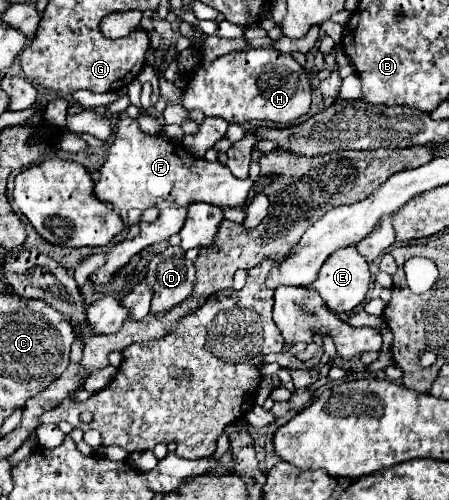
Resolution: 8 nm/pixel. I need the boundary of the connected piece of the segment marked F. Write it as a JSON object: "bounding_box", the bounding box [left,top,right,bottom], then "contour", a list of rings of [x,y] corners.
{"bounding_box":[94,112,256,210],"contour":[[[120,112],[118,124],[114,130],[114,138],[108,148],[108,158],[102,164],[102,168],[98,170],[98,182],[96,182],[94,194],[98,196],[98,200],[106,202],[114,210],[132,210],[132,208],[148,210],[152,206],[158,210],[164,210],[164,208],[182,208],[192,202],[206,202],[206,204],[216,204],[220,208],[232,208],[232,206],[244,206],[254,188],[256,188],[254,180],[250,180],[250,178],[240,180],[240,178],[232,176],[230,168],[220,162],[208,162],[204,158],[190,156],[182,148],[180,142],[168,142],[162,136],[144,134],[134,118],[130,118],[126,112]]]}

